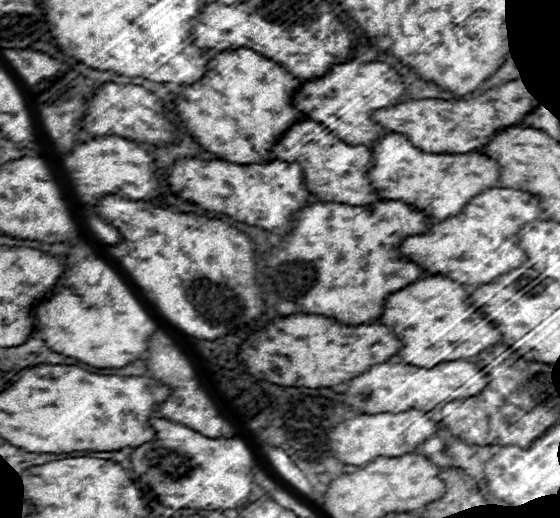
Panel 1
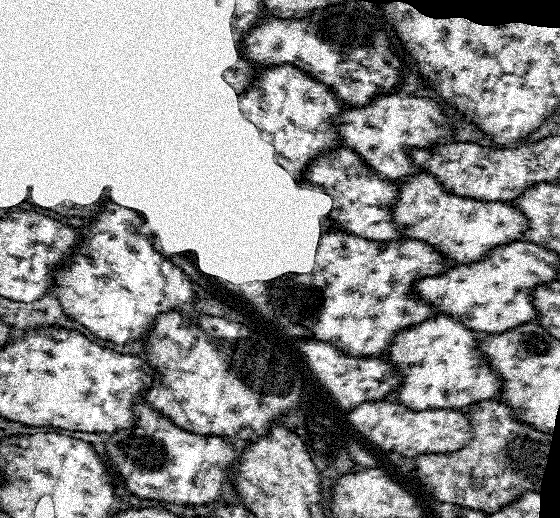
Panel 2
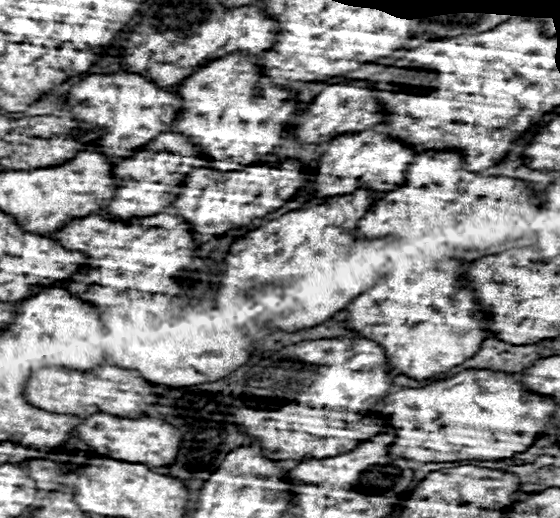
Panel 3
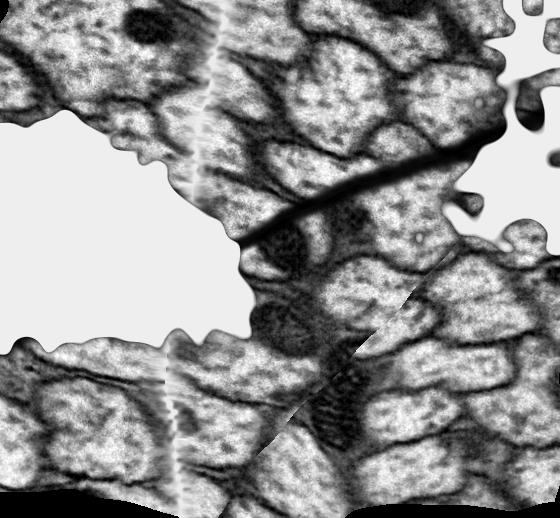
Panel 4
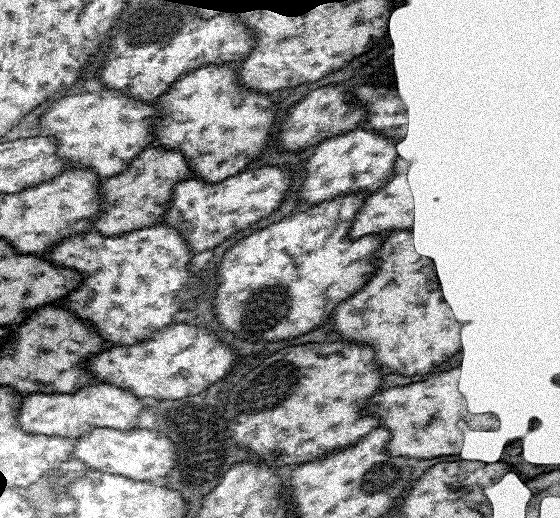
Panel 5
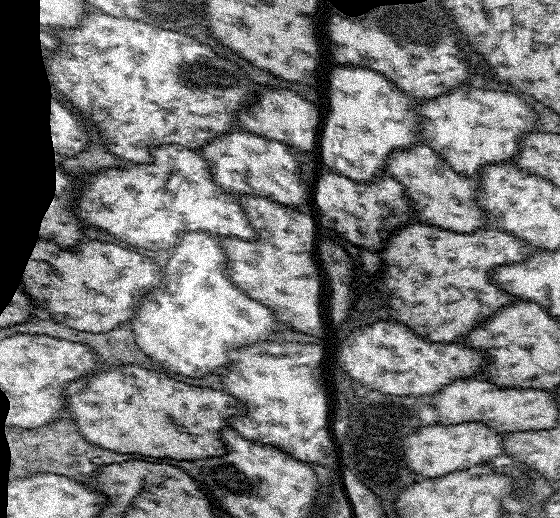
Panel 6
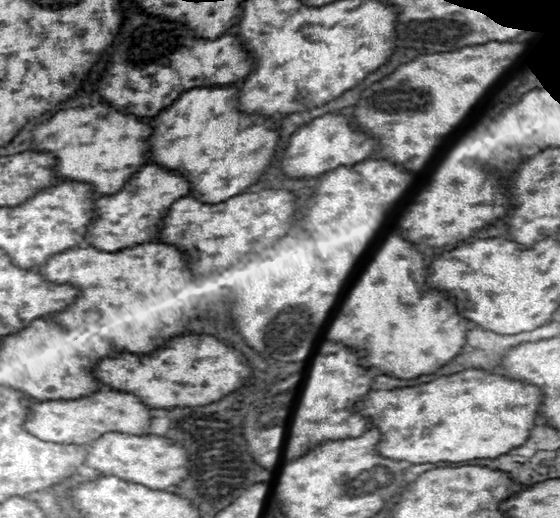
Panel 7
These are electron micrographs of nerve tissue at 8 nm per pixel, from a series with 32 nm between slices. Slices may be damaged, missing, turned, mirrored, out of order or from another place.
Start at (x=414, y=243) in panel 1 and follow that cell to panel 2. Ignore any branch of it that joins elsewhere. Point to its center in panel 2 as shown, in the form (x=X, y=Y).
(x=492, y=295)

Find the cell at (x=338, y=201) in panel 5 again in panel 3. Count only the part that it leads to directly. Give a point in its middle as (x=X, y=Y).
(x=283, y=282)

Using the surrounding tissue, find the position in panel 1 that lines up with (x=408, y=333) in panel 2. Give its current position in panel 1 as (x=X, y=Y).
(x=405, y=295)

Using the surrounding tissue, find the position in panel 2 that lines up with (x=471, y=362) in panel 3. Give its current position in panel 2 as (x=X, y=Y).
(x=72, y=322)

